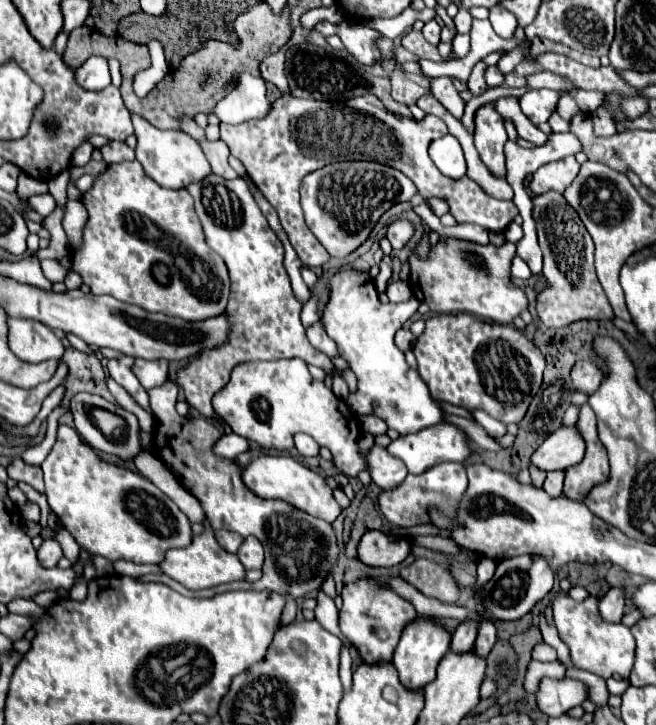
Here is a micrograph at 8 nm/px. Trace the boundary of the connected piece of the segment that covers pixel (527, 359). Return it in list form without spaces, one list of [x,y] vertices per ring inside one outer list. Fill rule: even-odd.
[[[438,314],[426,320],[424,334],[412,348],[418,374],[430,388],[434,400],[484,410],[496,420],[520,422],[542,384],[542,352],[512,324],[486,322],[472,314]],[[500,364],[500,366],[498,366]]]

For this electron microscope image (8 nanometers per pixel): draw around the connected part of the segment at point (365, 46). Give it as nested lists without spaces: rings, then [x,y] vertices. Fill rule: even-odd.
[[[343,21],[341,24],[330,24],[330,22],[320,22],[316,26],[324,36],[337,35],[344,42],[344,47],[358,62],[362,64],[374,64],[380,60],[380,52],[374,46],[374,40],[380,36],[376,30],[354,24],[354,22]]]

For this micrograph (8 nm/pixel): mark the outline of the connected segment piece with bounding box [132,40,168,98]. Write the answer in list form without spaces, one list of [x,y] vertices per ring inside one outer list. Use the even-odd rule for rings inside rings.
[[[150,40],[148,44],[148,50],[150,50],[150,56],[152,56],[152,66],[148,70],[142,70],[134,76],[134,82],[132,82],[132,88],[134,88],[134,94],[138,98],[146,98],[146,94],[156,88],[156,84],[166,76],[168,72],[168,62],[164,58],[164,50],[162,50],[162,44],[158,44],[156,40]]]

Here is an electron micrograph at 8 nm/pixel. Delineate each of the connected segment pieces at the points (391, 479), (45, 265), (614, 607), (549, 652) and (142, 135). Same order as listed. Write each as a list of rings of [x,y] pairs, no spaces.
[[[294,358],[294,360],[276,360],[276,362],[244,362],[244,364],[238,364],[232,370],[232,378],[226,384],[226,388],[222,388],[214,396],[214,408],[216,408],[216,412],[220,412],[220,418],[224,418],[230,424],[232,432],[236,432],[238,436],[242,436],[246,440],[254,440],[264,448],[290,450],[294,446],[292,438],[296,432],[310,434],[320,446],[326,446],[332,452],[332,456],[336,460],[334,466],[338,468],[338,472],[354,478],[362,470],[368,470],[374,484],[382,490],[396,488],[400,484],[400,480],[404,480],[408,474],[404,462],[400,458],[392,456],[386,448],[374,444],[368,452],[360,450],[360,446],[358,446],[358,438],[360,438],[358,416],[350,410],[350,406],[346,402],[342,402],[340,398],[334,396],[334,392],[324,384],[324,380],[312,378],[304,360]]]
[[[42,260],[42,272],[50,282],[64,282],[64,278],[68,274],[68,268],[64,268],[56,260]]]
[[[612,588],[600,602],[598,602],[600,618],[606,622],[620,622],[624,616],[624,592],[622,588]]]
[[[540,642],[532,650],[532,658],[540,660],[540,662],[552,662],[552,660],[556,660],[556,650],[554,648],[546,648],[546,642]]]
[[[142,118],[134,120],[134,130],[138,136],[136,144],[136,160],[144,166],[146,174],[162,184],[164,188],[186,188],[190,182],[202,180],[210,172],[210,164],[202,152],[200,146],[196,146],[196,140],[190,136],[184,136],[184,132],[178,130],[158,130],[152,124],[148,124]]]

